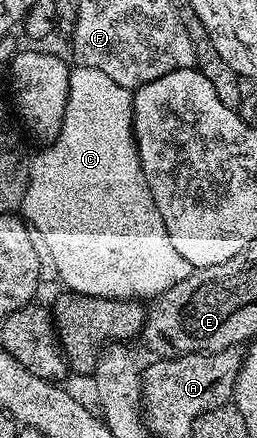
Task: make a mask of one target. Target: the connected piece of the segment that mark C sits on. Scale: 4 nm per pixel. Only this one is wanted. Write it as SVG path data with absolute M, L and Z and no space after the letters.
M76 64L69 75L69 99L65 103L61 131L55 141L30 158L31 174L21 216L37 234L49 261L51 256L60 279L67 284L64 286L86 297L154 299L193 271L191 265L177 255L163 226L161 211L157 211L149 191L145 171L141 171L135 131L131 128L132 96L132 90L113 83L113 79L97 71L97 67Z

